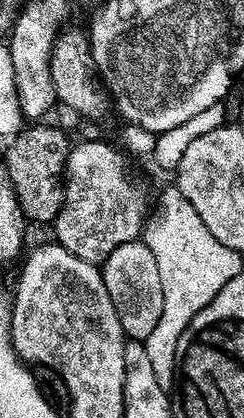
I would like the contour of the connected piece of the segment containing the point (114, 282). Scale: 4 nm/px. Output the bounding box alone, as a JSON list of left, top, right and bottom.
[101,238,163,341]

